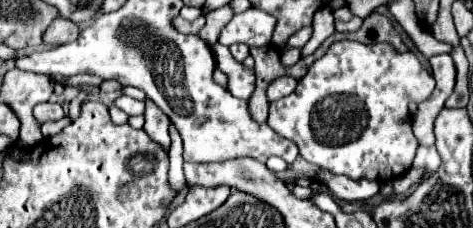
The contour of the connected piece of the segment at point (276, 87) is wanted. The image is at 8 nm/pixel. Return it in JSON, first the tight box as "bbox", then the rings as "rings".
{"bbox":[267,77,297,101],"rings":[[[279,77],[279,79],[275,79],[269,85],[269,89],[267,89],[269,101],[277,101],[277,99],[283,99],[283,97],[291,95],[295,91],[295,85],[297,85],[297,81],[293,77]]]}

